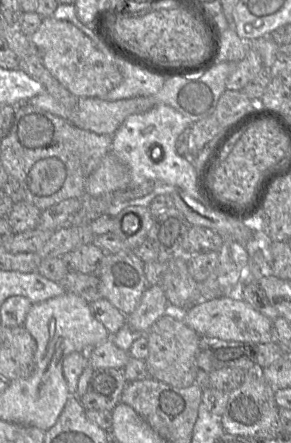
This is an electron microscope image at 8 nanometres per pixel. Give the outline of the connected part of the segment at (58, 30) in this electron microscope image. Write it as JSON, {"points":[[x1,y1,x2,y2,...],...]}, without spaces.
{"points":[[54,17,43,18,39,28,30,36,46,69,77,98,101,98,117,87,122,74,109,54,103,54,74,24]]}

